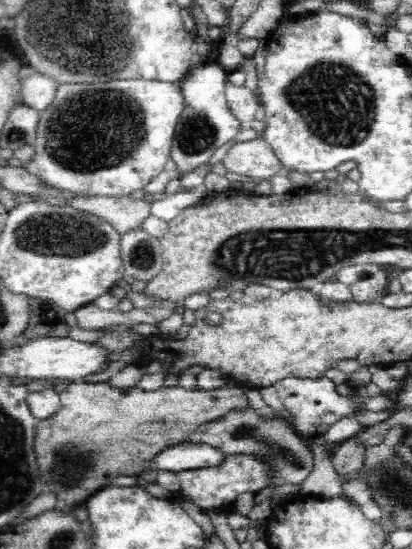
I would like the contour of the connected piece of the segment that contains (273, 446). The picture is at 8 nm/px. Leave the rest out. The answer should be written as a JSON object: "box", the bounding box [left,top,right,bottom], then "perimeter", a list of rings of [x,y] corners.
{"box":[190,408,313,486],"perimeter":[[[248,408],[242,413],[230,413],[226,418],[214,422],[201,424],[190,436],[194,444],[207,444],[221,454],[255,453],[262,455],[272,463],[276,470],[276,478],[272,486],[281,486],[285,483],[300,484],[313,467],[310,442],[297,438],[287,420],[268,420],[261,422],[255,411]]]}

